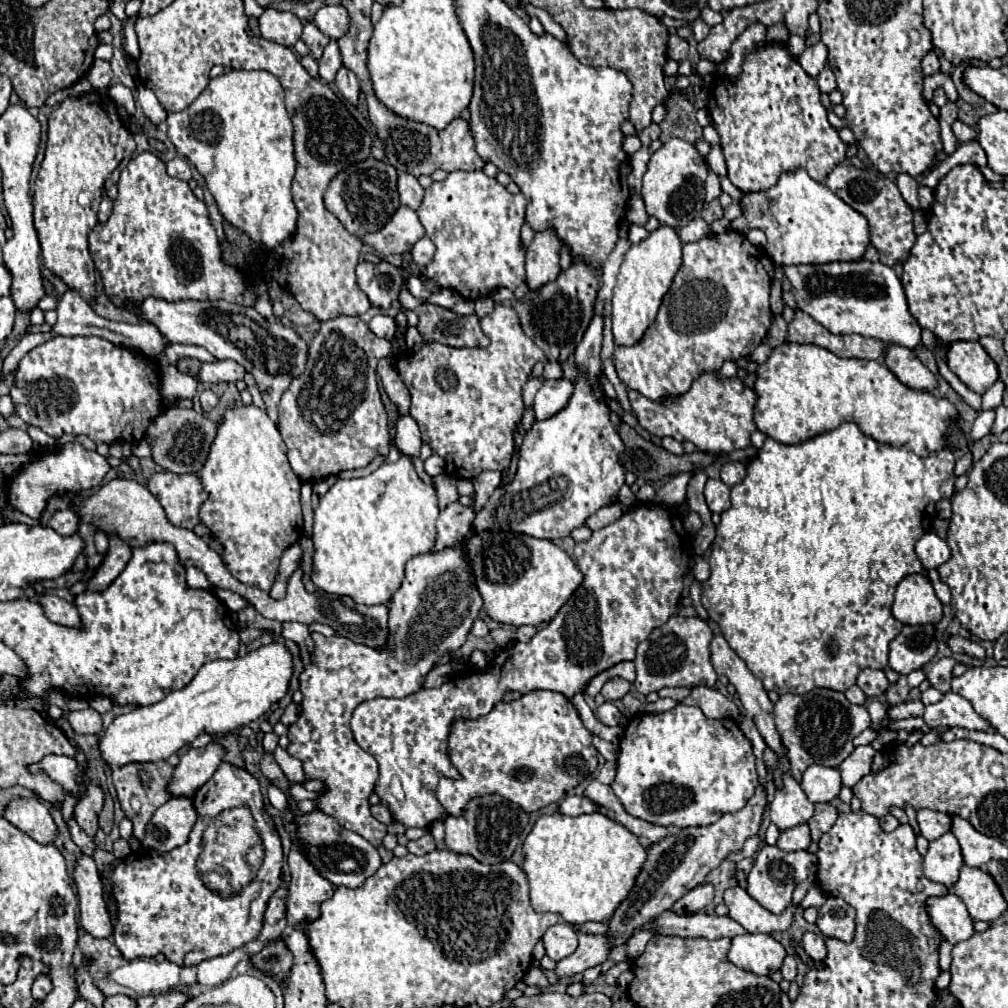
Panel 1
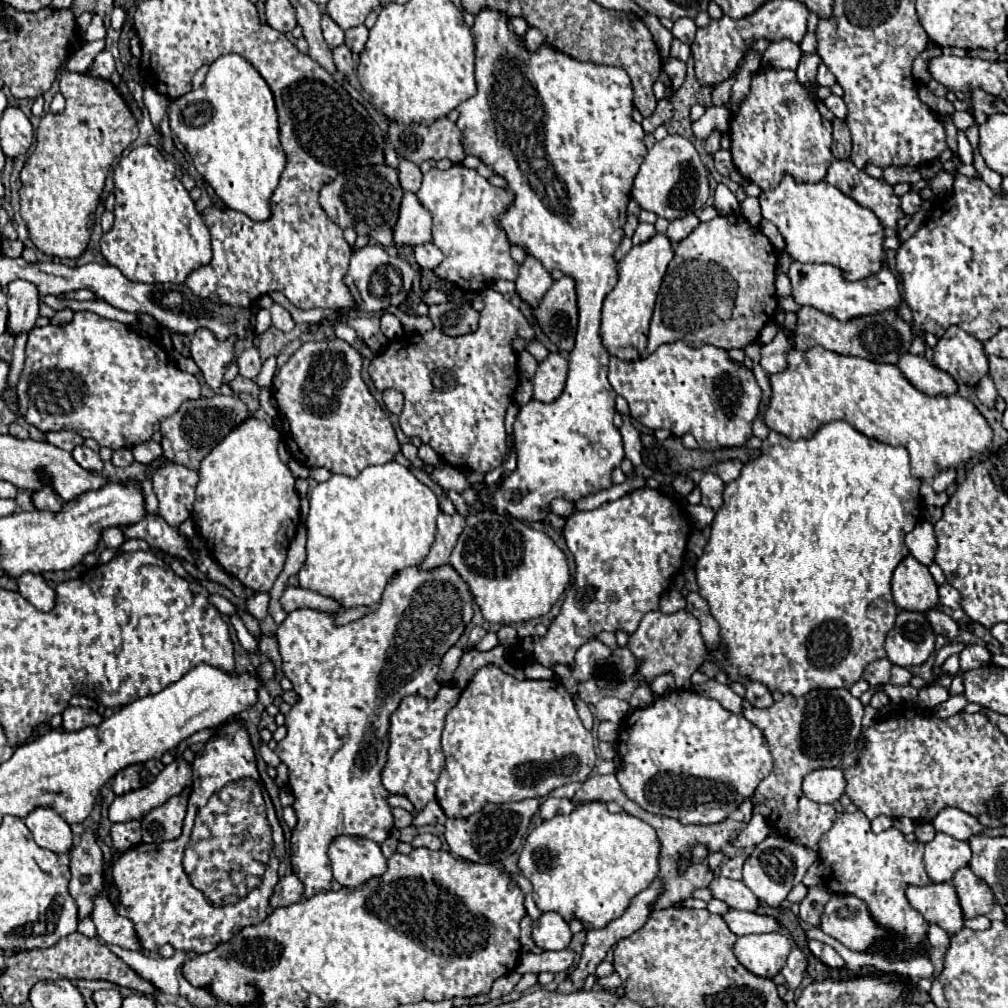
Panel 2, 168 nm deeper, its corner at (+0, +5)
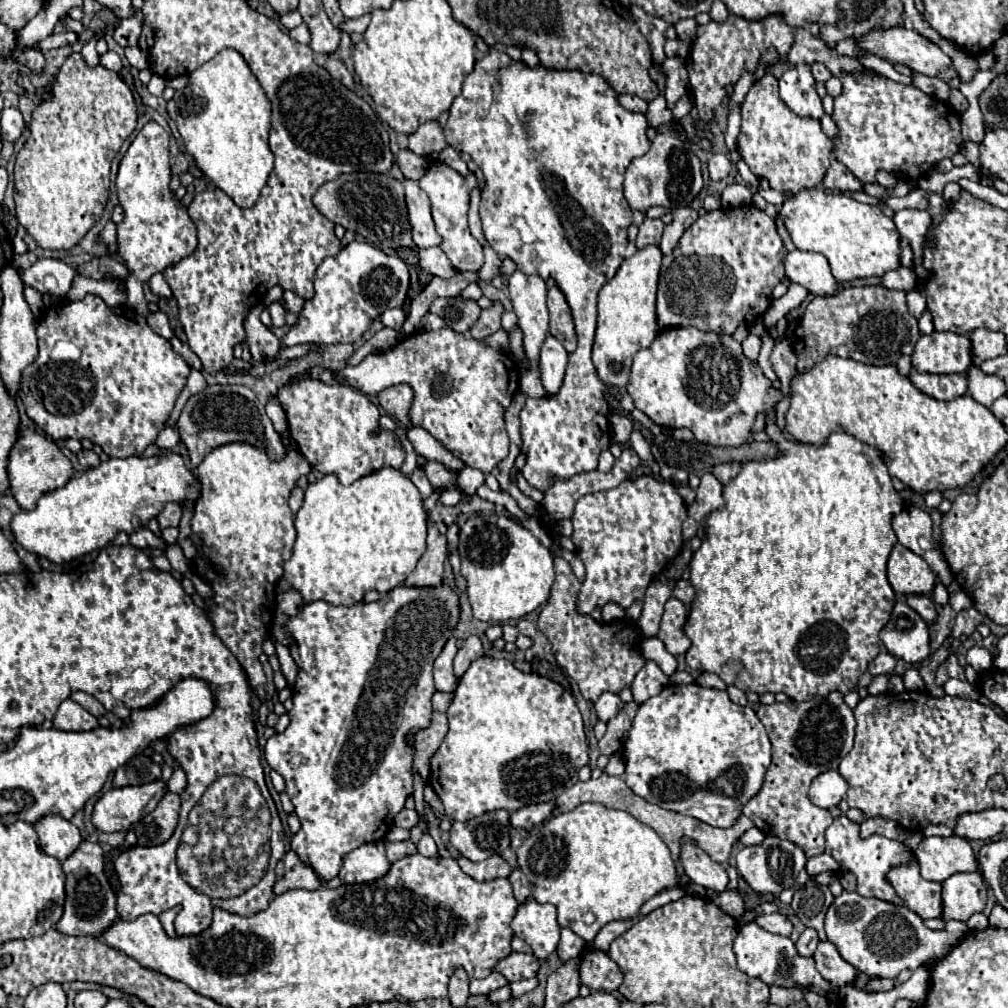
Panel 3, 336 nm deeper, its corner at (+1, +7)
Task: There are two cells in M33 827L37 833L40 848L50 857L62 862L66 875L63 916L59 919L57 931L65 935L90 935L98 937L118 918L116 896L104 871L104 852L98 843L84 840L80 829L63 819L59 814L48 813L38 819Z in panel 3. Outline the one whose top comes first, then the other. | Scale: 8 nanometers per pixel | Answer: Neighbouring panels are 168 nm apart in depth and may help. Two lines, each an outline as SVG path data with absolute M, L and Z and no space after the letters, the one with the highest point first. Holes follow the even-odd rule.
M48 813L38 819L33 827L43 852L61 862L84 841L80 829L59 814Z
M81 841L77 850L62 861L66 875L63 916L59 919L57 931L65 935L90 935L98 937L118 918L116 896L111 889L104 871L104 852L102 847L93 841Z

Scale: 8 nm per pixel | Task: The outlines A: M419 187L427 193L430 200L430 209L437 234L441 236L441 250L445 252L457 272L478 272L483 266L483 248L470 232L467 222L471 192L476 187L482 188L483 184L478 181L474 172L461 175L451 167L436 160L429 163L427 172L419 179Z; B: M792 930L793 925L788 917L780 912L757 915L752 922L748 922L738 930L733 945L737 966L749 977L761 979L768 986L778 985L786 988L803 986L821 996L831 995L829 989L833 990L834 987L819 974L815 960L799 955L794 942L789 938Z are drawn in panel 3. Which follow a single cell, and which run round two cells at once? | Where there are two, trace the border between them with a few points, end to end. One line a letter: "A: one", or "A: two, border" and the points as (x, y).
A: one
B: two, border (751, 922), (755, 922), (769, 932), (788, 937)

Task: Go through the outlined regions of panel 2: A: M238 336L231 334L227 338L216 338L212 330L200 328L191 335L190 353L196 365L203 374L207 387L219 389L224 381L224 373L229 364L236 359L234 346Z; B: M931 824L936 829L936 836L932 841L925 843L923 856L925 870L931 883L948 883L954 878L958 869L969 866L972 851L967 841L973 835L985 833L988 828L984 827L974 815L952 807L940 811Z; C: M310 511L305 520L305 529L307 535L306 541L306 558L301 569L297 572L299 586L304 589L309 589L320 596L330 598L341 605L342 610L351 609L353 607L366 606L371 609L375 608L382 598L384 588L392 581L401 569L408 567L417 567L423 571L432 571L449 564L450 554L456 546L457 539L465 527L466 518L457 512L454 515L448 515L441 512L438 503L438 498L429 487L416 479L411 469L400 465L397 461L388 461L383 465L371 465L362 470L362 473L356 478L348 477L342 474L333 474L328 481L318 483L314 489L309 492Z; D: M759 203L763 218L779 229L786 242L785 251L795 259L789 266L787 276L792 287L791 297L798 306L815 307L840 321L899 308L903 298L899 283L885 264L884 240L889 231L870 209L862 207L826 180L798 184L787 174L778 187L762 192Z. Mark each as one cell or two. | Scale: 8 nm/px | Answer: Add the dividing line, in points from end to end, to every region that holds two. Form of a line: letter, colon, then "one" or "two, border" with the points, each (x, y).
A: one
B: two, border (936, 832), (945, 832), (966, 842)
C: two, border (441, 512), (436, 517), (435, 537), (419, 566)
D: two, border (795, 260), (830, 262), (841, 270), (847, 280), (873, 274), (884, 263)

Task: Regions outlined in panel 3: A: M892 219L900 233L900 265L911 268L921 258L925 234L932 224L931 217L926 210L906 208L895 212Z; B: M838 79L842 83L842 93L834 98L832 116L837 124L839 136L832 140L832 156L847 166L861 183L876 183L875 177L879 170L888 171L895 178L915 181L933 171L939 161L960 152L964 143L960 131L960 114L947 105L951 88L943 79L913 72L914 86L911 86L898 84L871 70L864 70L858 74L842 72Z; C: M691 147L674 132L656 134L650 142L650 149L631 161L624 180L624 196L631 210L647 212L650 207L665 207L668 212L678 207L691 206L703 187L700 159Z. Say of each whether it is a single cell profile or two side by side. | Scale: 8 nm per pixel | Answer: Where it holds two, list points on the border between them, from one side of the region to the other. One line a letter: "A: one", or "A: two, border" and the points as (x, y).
A: two, border (900, 237), (903, 236), (910, 244), (915, 261)
B: two, border (914, 86), (930, 95), (946, 104)
C: one

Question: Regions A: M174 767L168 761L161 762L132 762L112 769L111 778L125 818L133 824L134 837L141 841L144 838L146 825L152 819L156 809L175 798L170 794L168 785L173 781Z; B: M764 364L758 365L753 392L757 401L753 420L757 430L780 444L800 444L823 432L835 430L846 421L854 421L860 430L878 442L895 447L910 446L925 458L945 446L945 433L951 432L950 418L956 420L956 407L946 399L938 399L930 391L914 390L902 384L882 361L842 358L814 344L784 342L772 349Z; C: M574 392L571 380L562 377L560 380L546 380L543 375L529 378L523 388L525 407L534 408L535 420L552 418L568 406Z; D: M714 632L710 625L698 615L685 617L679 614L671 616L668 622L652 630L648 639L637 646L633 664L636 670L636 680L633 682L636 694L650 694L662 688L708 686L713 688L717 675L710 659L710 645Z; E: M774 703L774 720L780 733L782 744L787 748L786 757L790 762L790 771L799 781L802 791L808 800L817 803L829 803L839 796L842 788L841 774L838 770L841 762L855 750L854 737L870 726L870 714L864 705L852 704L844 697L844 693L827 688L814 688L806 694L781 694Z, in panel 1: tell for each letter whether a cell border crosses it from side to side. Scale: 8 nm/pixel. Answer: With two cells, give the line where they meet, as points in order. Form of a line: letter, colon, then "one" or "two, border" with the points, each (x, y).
A: one
B: one
C: two, border (544, 379), (533, 397), (533, 406)
D: one
E: two, border (837, 769), (828, 765), (811, 763), (801, 773), (800, 780)

